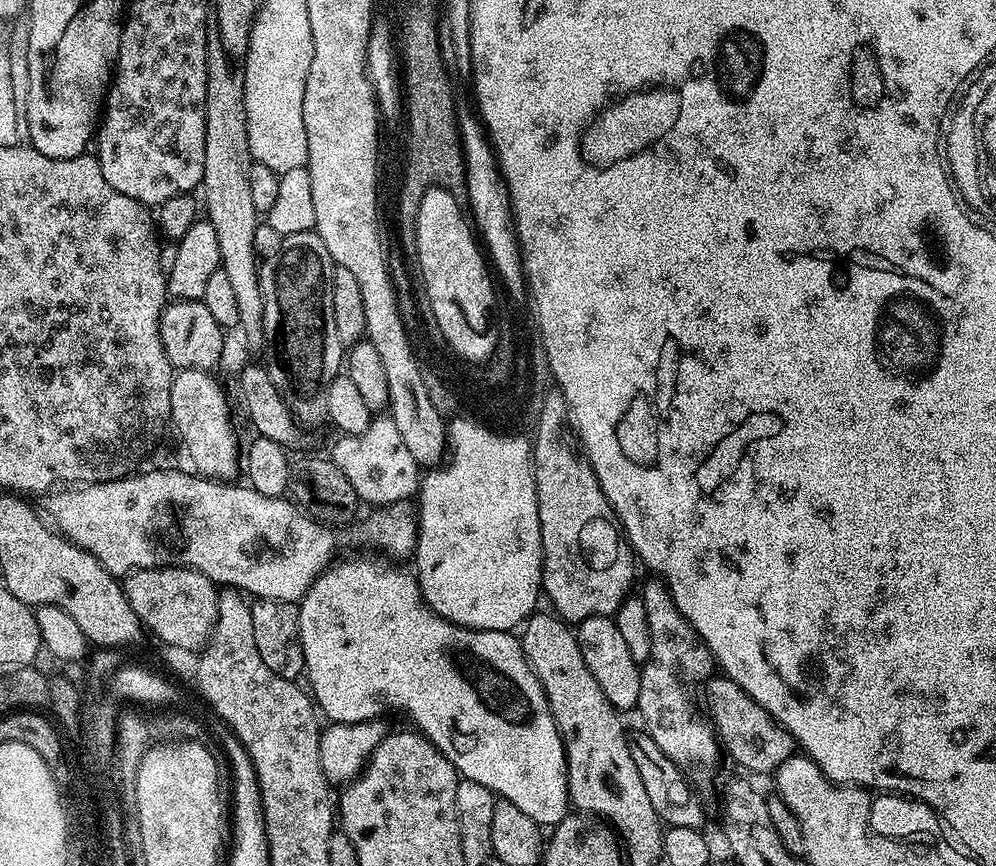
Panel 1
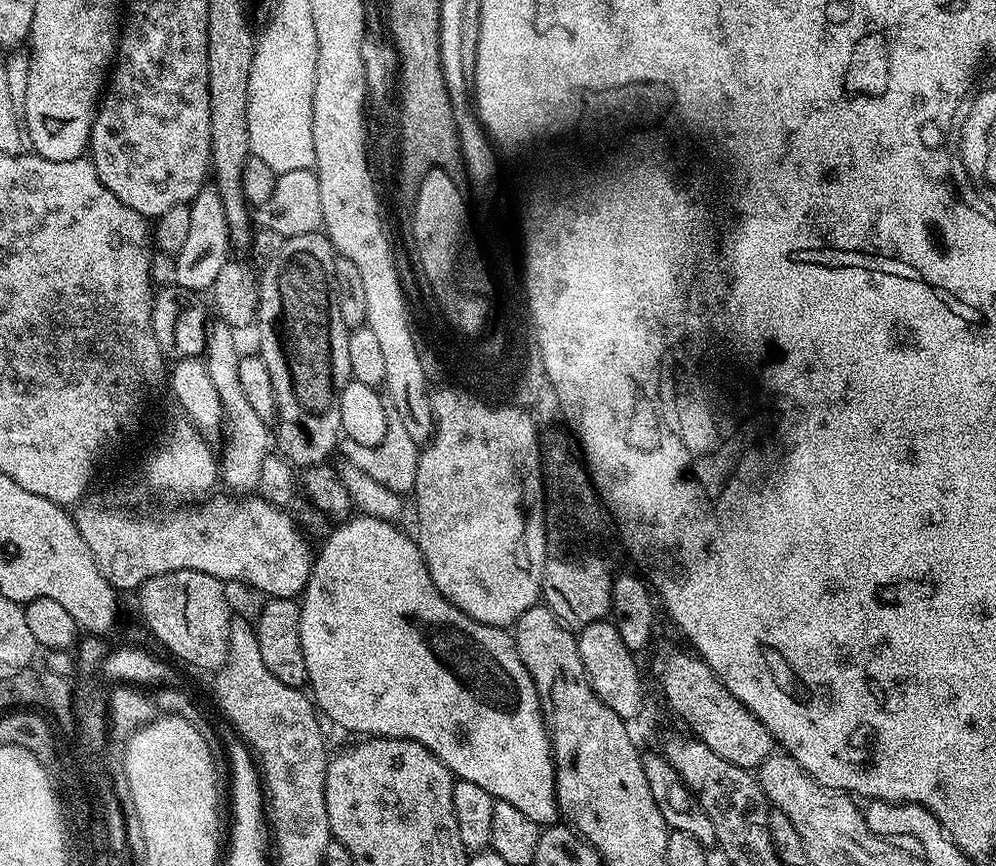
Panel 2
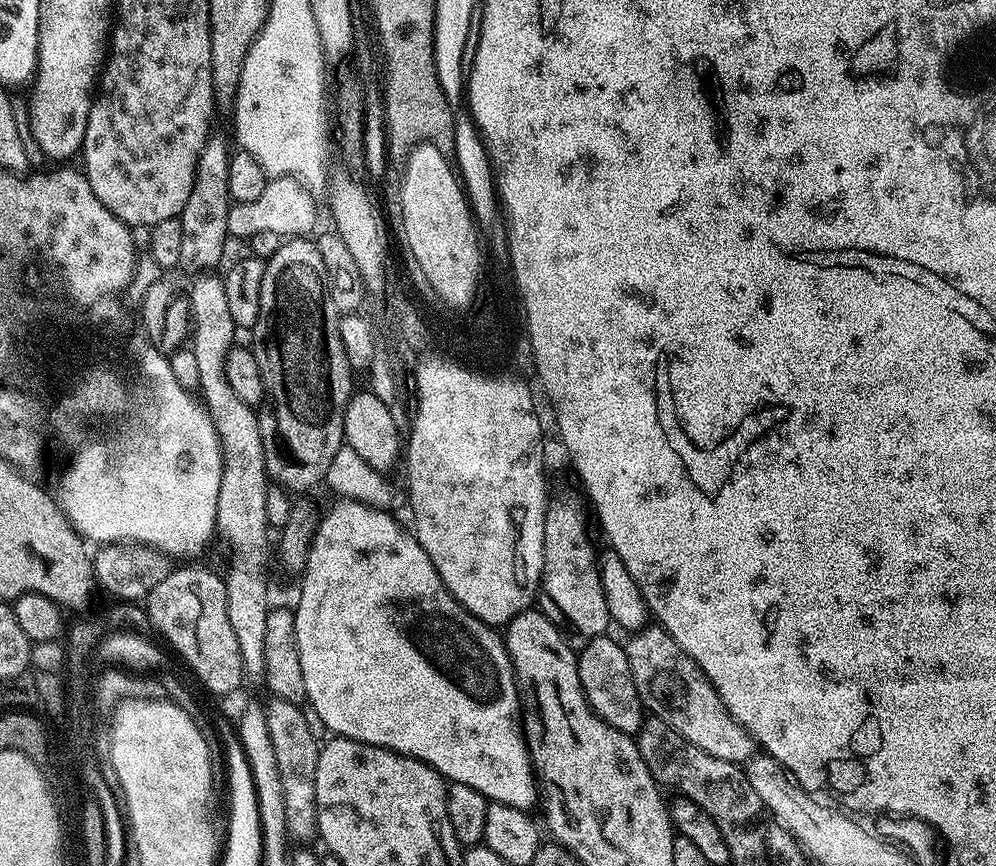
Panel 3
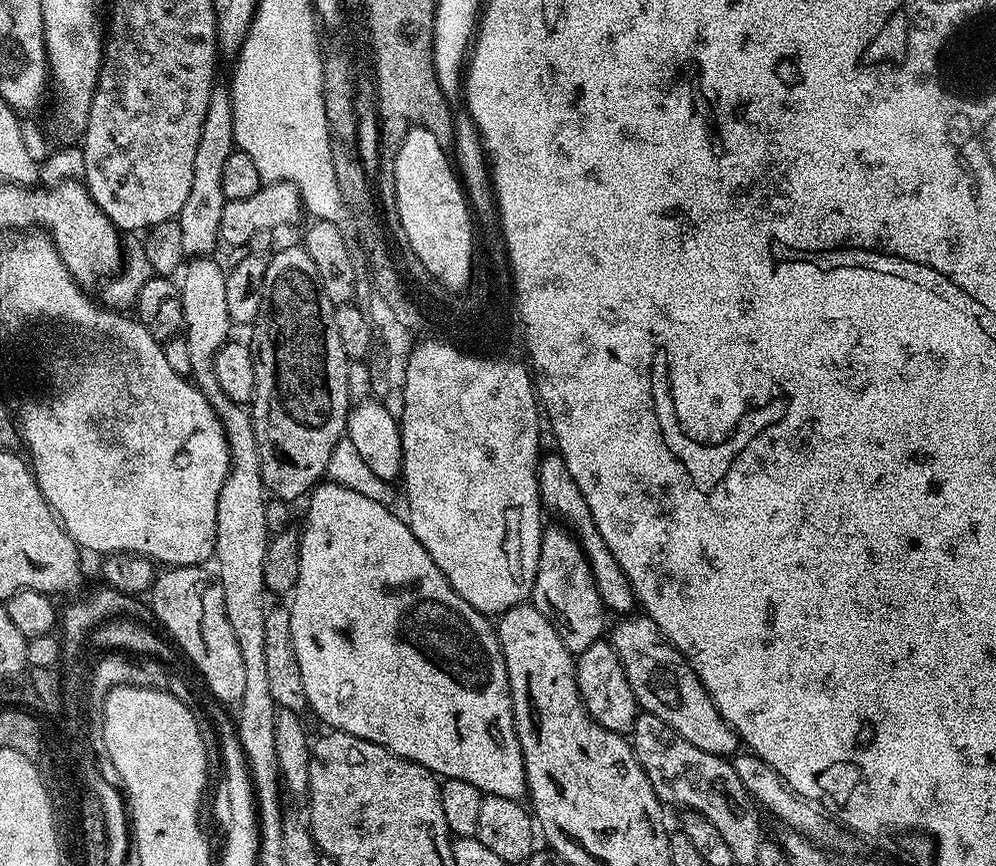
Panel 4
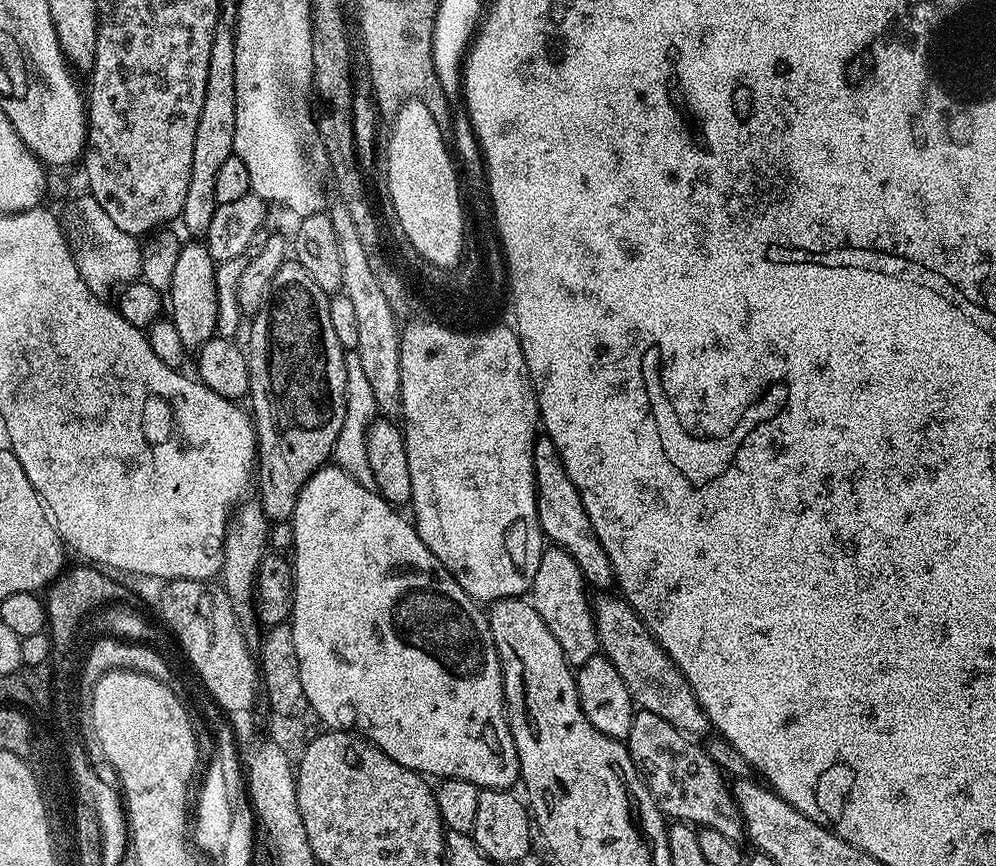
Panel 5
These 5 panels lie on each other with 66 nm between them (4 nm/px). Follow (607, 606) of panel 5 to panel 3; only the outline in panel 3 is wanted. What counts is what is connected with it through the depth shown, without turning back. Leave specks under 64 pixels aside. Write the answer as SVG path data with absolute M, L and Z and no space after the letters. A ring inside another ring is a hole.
M645 626L641 632L627 637L624 649L626 650L626 658L630 662L630 674L634 678L634 690L638 690L638 698L643 702L645 709L647 709L651 715L662 718L662 722L666 722L671 728L678 730L678 734L682 734L682 738L686 738L686 742L694 742L694 746L698 746L698 750L706 750L706 754L714 754L714 758L722 758L722 762L730 762L731 764L739 764L743 766L752 759L758 748L756 741L753 740L751 734L734 719L730 714L730 710L726 710L722 698L714 690L714 686L708 681L706 674L696 665L694 658L690 658L686 654L686 650L682 650L682 646L678 646L678 642L674 642L674 638L665 628L659 626Z

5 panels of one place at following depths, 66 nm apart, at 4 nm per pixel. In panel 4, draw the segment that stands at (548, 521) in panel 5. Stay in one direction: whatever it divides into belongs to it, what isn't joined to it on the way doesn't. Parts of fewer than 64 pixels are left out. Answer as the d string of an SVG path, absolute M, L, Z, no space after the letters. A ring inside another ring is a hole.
M545 451L536 466L536 477L540 483L540 503L545 509L553 508L558 515L568 519L567 527L572 535L580 541L582 550L590 562L590 570L594 574L594 586L598 586L598 598L602 598L605 609L609 613L631 613L637 607L634 590L630 586L622 566L618 566L618 558L614 558L614 554L610 554L610 546L606 546L602 534L598 534L598 526L594 526L590 506L586 506L586 498L582 498L582 490L578 490L578 482L574 482L574 478L570 478L570 470L566 470L566 462L560 457L559 451L551 451Z

